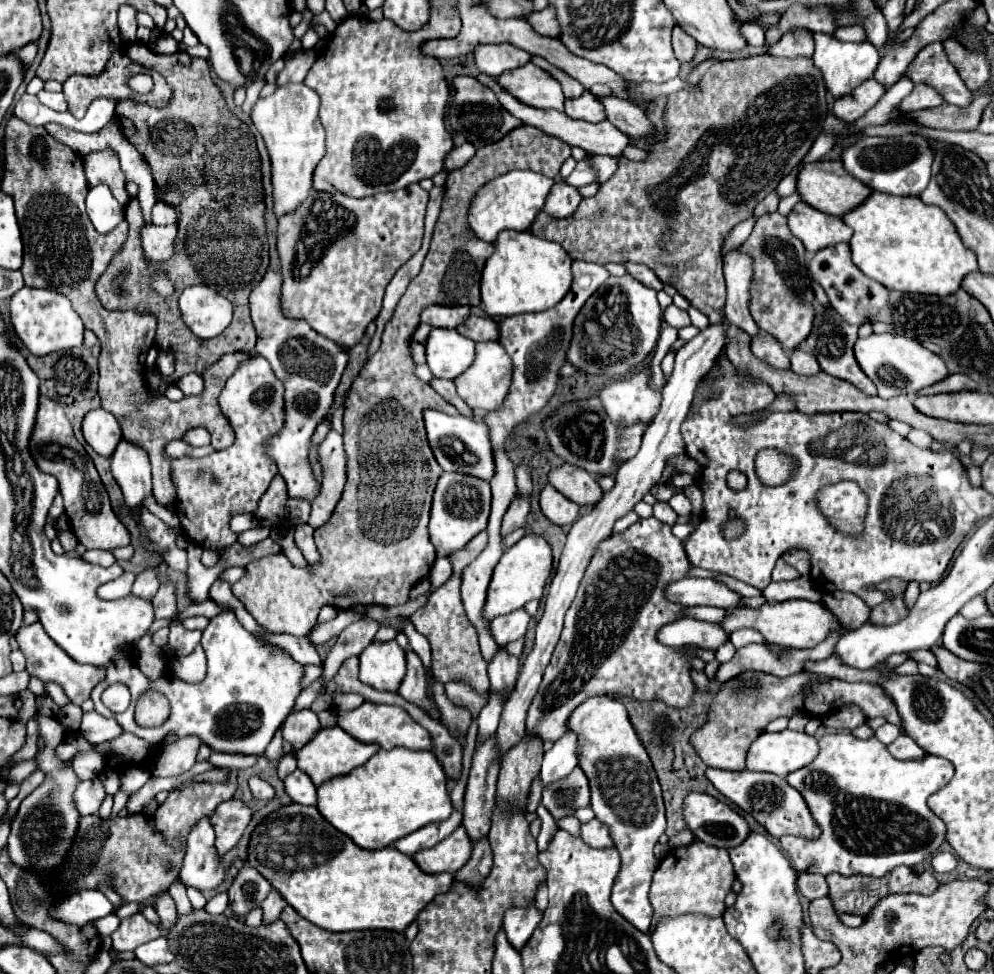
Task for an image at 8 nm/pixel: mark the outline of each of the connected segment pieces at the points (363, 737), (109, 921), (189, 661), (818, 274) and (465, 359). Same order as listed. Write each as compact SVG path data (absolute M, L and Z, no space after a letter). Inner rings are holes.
M365 702L359 708L351 712L339 714L339 728L343 728L347 734L351 734L355 740L365 744L379 744L381 748L411 748L411 750L429 750L431 748L431 736L429 732L419 726L403 708L389 706L389 704L371 704Z
M111 914L111 916L105 916L105 918L99 918L99 920L95 920L93 922L95 924L95 928L97 928L97 932L99 932L99 936L103 936L103 934L113 934L113 930L119 926L119 918L115 916L115 914Z
M199 644L193 650L193 654L173 658L171 668L173 668L173 674L177 674L177 678L181 678L185 682L191 682L191 684L201 682L205 678L205 674L207 674L207 660L205 660L203 646Z
M837 244L837 246L819 250L809 262L809 274L825 290L831 306L841 314L841 318L855 326L873 322L877 312L885 306L885 302L889 298L889 290L883 284L861 274L861 270L857 270L857 266L851 262L849 244Z
M431 328L425 344L427 366L435 378L453 380L471 366L473 350L475 342L461 336L457 330Z

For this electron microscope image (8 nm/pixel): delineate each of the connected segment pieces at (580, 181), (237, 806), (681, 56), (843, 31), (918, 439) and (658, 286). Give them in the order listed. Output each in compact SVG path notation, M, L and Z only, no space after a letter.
M581 160L581 162L577 164L577 168L573 170L573 174L571 174L569 178L565 178L565 184L571 184L571 186L575 186L575 188L585 186L585 184L591 184L591 182L595 182L595 172L587 166L585 160Z
M235 798L217 806L217 810L211 816L211 824L213 824L215 836L217 836L217 840L215 840L217 852L221 856L239 842L251 816L253 816L253 810L245 802L235 800Z
M675 26L675 30L673 30L673 50L675 50L675 58L681 64L689 64L697 54L697 42L693 38L689 38L679 26Z
M849 26L849 28L837 28L833 32L835 38L843 40L843 42L867 42L867 32L863 30L863 26Z
M911 430L911 434L907 436L907 440L911 440L919 448L931 448L931 444L937 442L937 440L933 440L933 436L929 436L929 434L921 432L921 430Z
M625 262L623 264L625 268L627 268L627 272L633 276L633 278L637 278L639 282L643 282L645 286L649 286L649 288L653 288L653 290L663 290L663 284L661 284L661 280L645 266L645 264L635 264L635 262Z

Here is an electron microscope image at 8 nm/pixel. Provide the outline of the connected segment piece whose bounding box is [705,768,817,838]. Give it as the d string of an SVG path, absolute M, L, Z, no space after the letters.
M707 768L705 776L725 798L735 802L741 810L749 812L771 836L779 838L783 834L795 834L803 838L813 838L813 834L817 834L817 826L809 814L809 808L805 806L805 800L787 784L785 778L767 772L731 772L719 768Z

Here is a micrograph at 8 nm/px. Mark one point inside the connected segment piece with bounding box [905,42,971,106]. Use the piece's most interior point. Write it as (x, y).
(930, 66)

